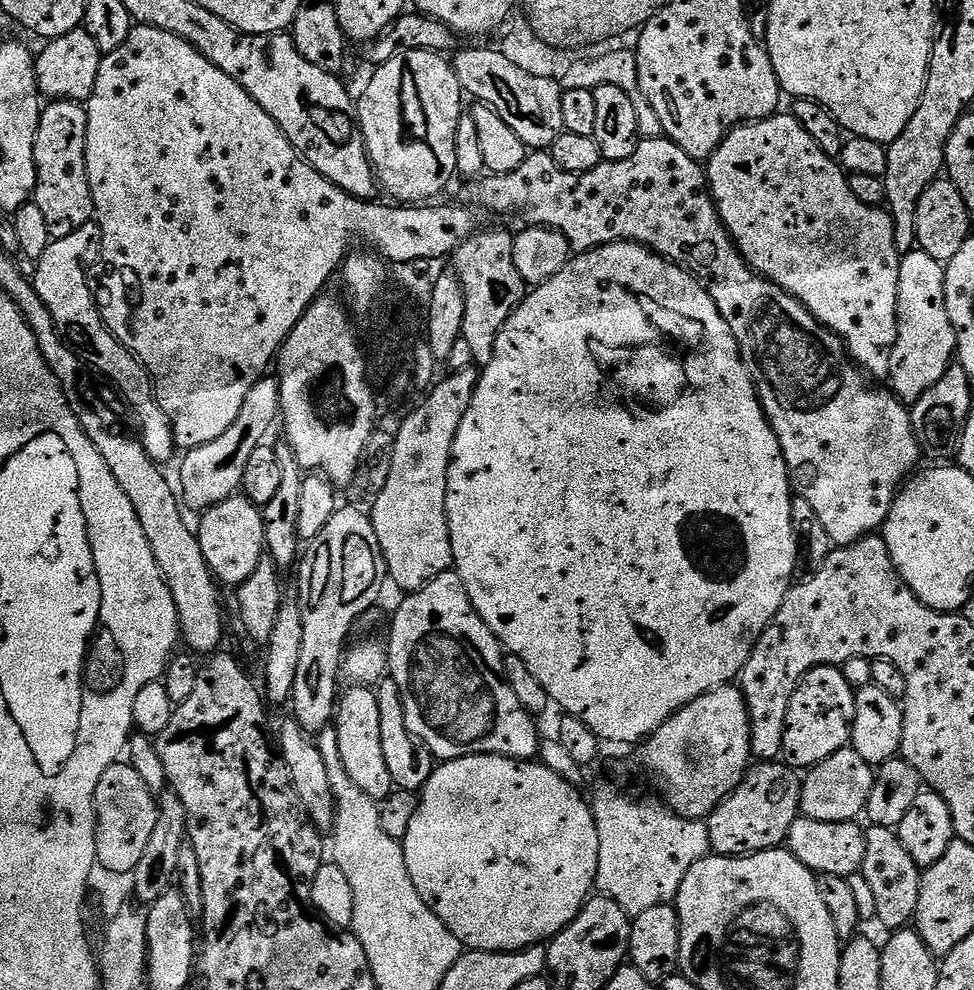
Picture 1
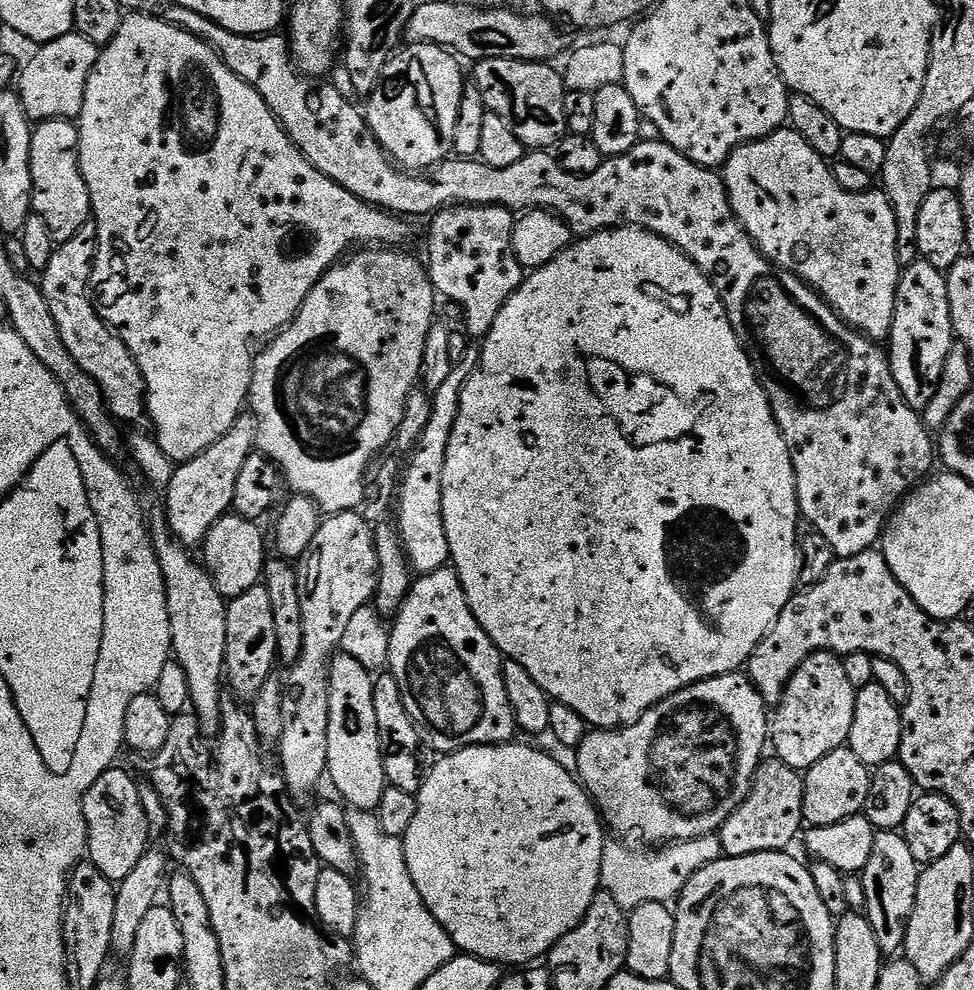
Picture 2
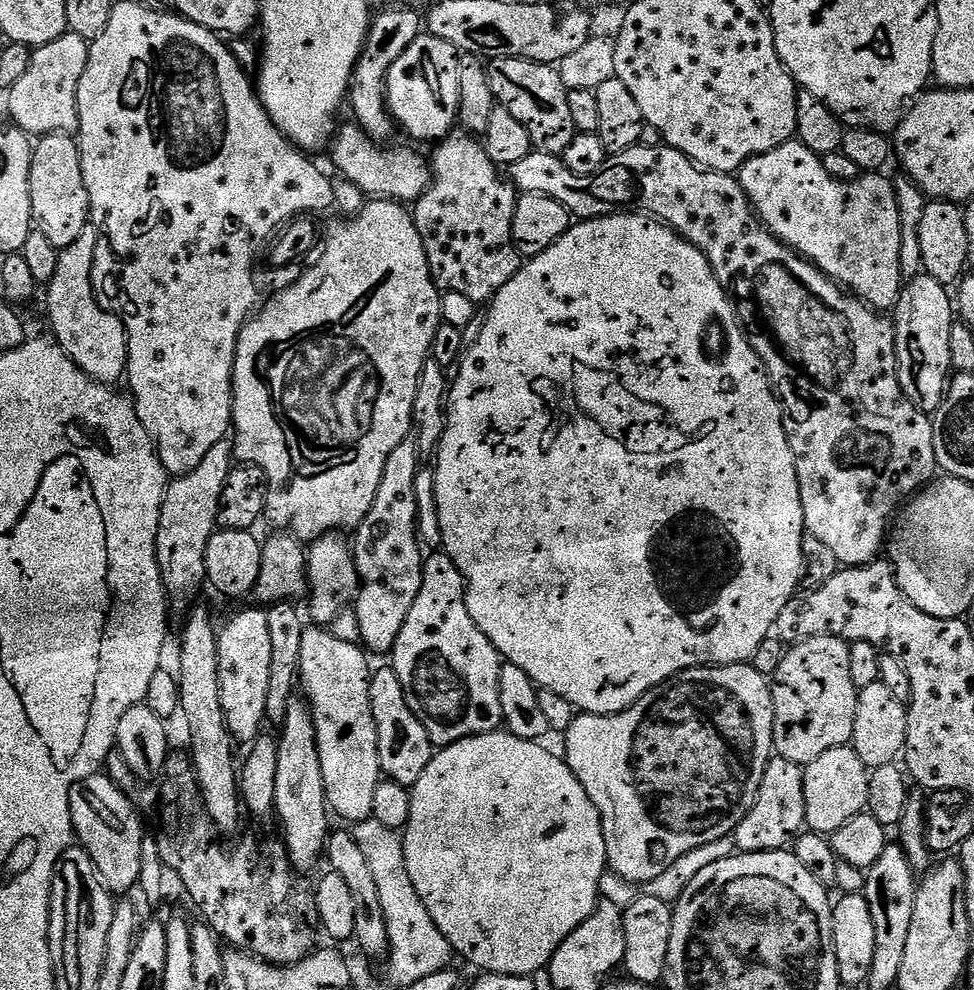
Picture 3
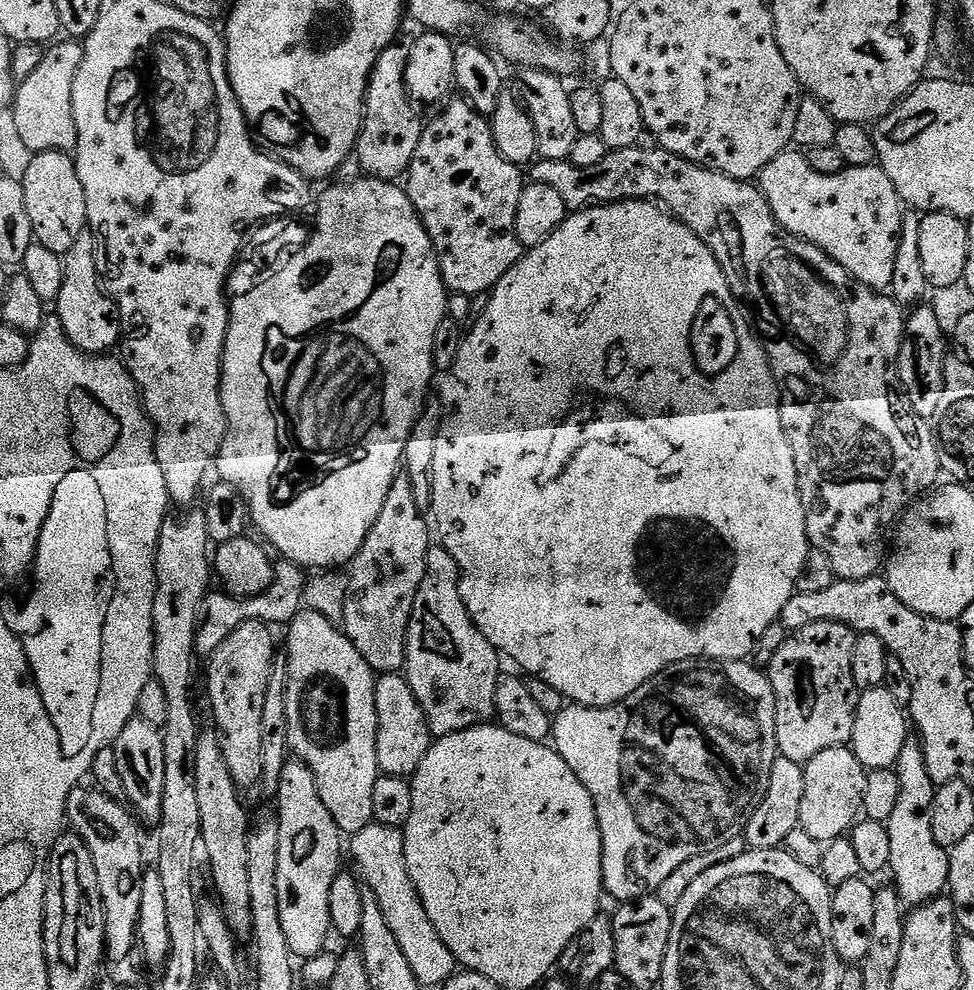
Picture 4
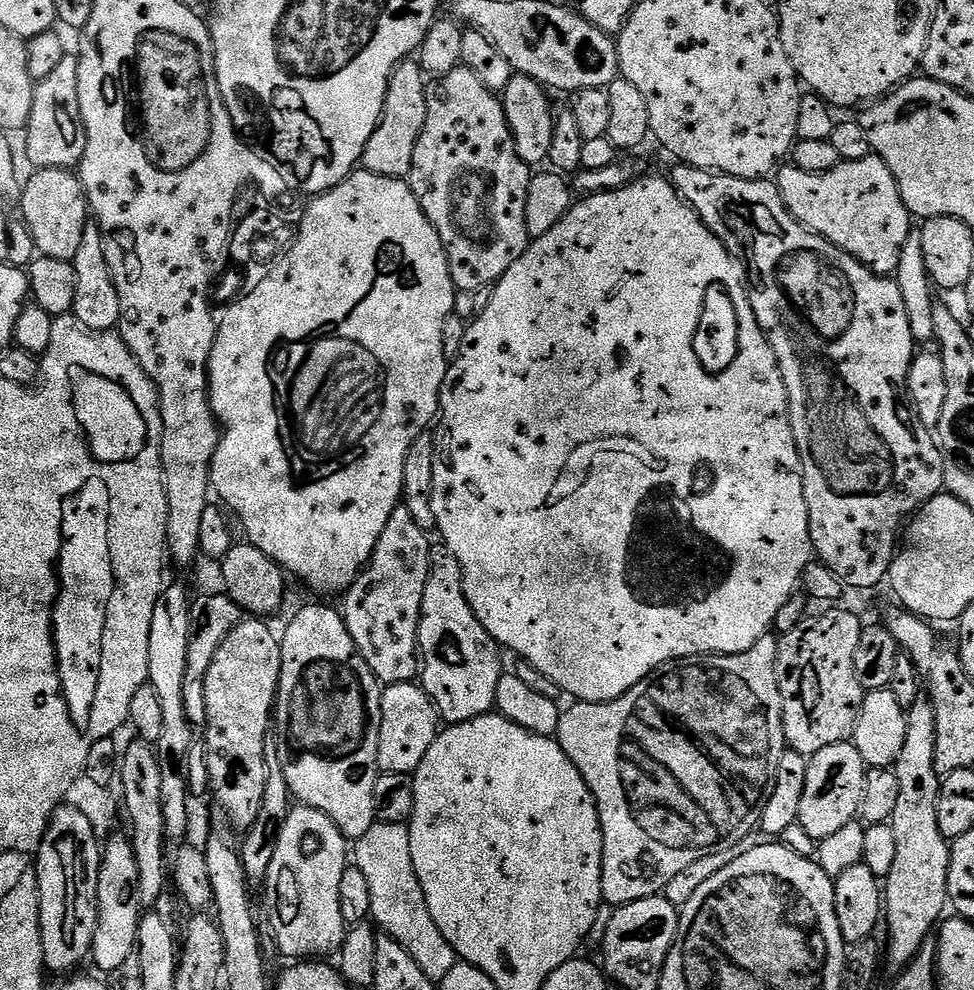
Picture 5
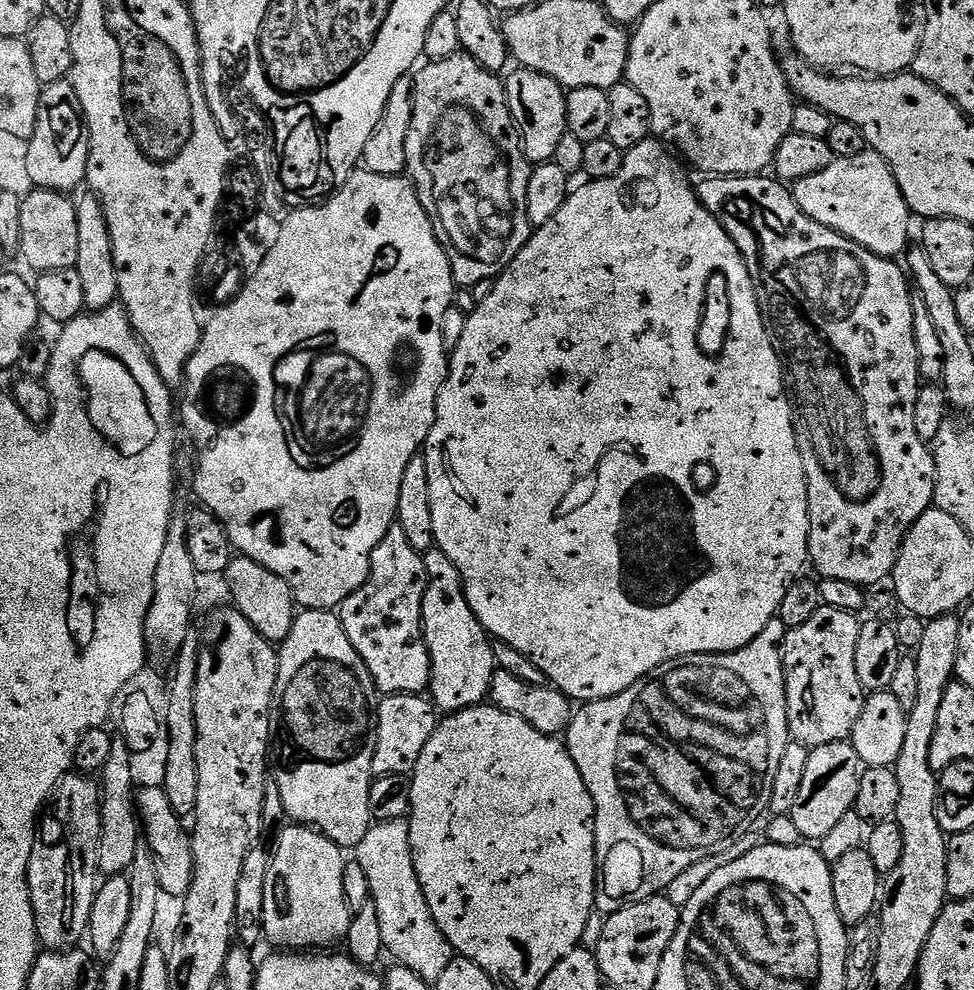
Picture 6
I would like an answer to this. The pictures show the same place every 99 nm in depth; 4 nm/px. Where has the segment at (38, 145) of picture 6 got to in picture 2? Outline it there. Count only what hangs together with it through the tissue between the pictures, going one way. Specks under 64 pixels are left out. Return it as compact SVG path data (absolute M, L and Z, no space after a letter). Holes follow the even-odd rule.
M73 30L62 38L54 38L54 42L39 45L35 51L28 65L25 68L23 65L18 72L18 95L29 121L75 121L82 110L86 82L100 56L100 48L90 42L90 38Z

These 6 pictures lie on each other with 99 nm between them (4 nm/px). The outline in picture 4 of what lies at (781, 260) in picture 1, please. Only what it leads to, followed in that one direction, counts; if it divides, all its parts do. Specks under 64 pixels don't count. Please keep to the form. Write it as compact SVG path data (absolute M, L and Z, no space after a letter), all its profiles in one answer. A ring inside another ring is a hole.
M789 150L778 154L770 166L766 166L758 177L758 187L763 192L774 218L787 232L818 246L838 266L842 266L858 282L876 292L891 289L894 282L894 262L898 258L898 246L902 234L905 209L894 182L890 182L883 168L876 164L861 168L845 167L838 174L818 174L800 150Z

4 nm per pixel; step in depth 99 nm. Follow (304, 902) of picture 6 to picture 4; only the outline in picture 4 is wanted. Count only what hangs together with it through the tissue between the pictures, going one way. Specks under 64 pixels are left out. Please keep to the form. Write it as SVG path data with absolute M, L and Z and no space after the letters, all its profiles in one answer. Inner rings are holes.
M289 759L282 770L282 778L278 782L278 790L274 800L280 809L278 868L276 870L280 924L286 936L290 951L299 959L312 959L325 949L327 936L331 935L329 896L330 886L341 869L340 852L342 850L342 833L334 822L330 810L326 810L326 802L318 794L318 784L314 782L314 774L301 760Z

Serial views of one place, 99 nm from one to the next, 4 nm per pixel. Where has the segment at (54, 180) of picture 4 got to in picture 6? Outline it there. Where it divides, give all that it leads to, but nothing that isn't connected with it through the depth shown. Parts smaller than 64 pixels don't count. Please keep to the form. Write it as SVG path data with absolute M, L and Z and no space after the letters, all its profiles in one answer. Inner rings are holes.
M36 188L21 199L21 246L19 255L33 268L33 273L74 268L78 262L78 214L71 195L45 188Z

